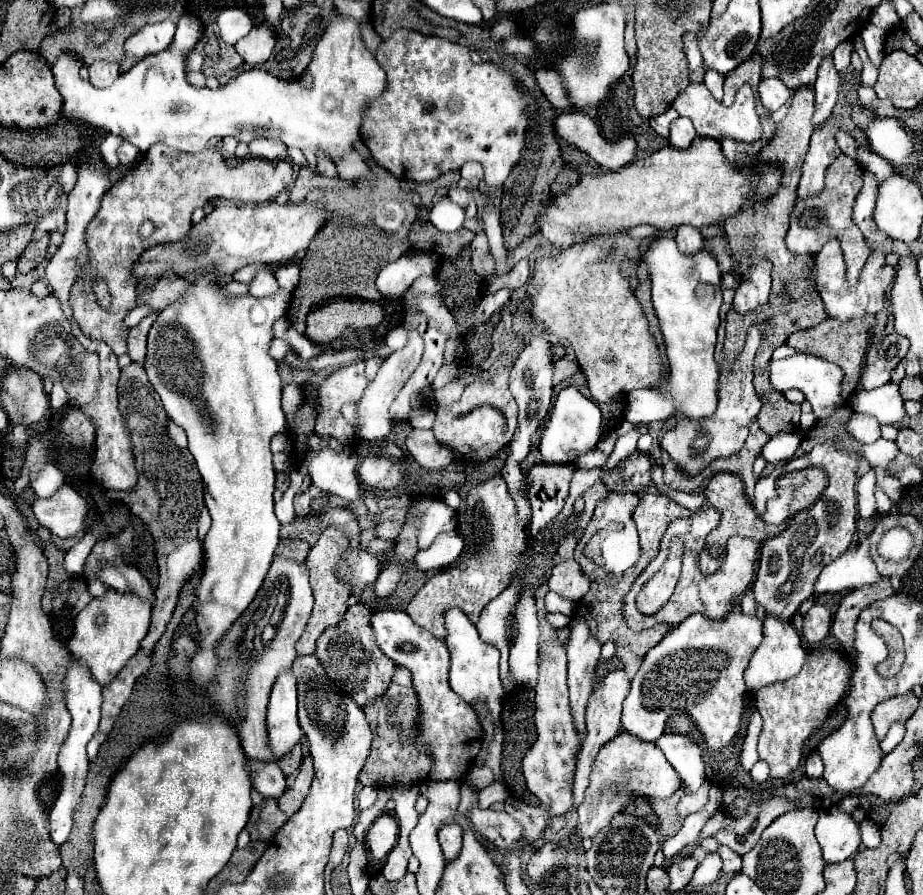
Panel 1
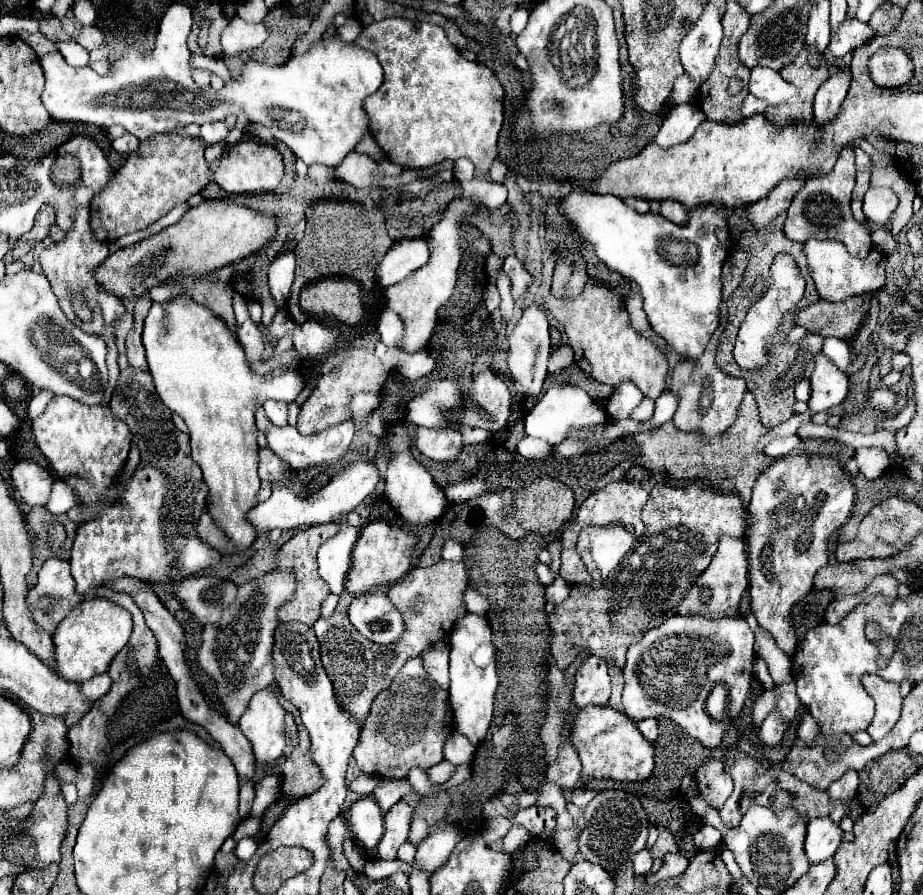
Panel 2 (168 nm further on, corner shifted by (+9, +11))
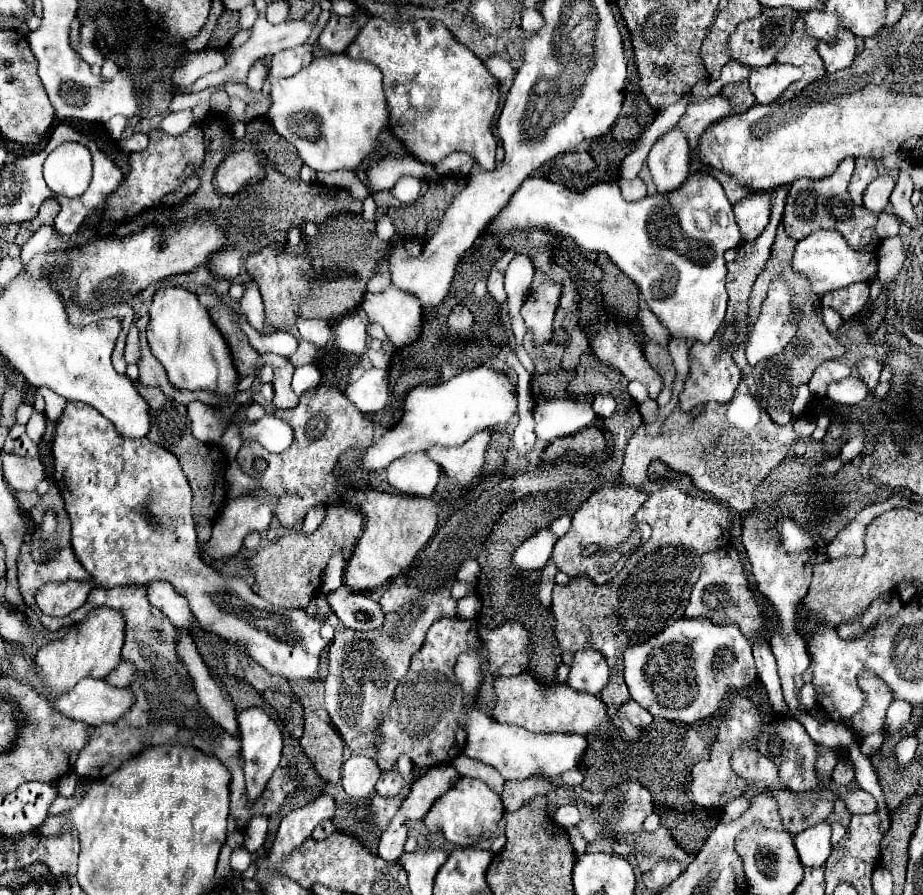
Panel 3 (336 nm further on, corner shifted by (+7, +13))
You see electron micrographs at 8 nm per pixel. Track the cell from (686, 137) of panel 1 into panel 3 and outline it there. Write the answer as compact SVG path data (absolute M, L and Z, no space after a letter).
M678 125L654 143L648 153L648 167L658 193L670 193L684 185L690 175L690 147Z

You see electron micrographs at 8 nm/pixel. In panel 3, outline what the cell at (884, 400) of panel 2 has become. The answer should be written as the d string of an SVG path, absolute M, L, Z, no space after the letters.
M862 359L858 363L858 371L860 371L860 377L862 381L868 385L868 391L874 393L876 391L876 385L878 385L878 379L880 379L880 363L874 361L874 359Z

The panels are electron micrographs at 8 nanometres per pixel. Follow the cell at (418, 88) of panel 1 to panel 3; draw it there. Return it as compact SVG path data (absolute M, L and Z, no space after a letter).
M380 17L368 19L360 29L358 37L348 45L346 53L354 59L364 59L380 67L384 75L384 95L388 103L388 127L404 143L408 153L422 163L438 163L450 153L468 153L474 161L486 169L494 169L496 139L492 135L492 121L498 109L500 89L498 79L494 79L484 63L462 43L458 43L452 33L444 27L442 21L406 21L406 23L388 23Z

